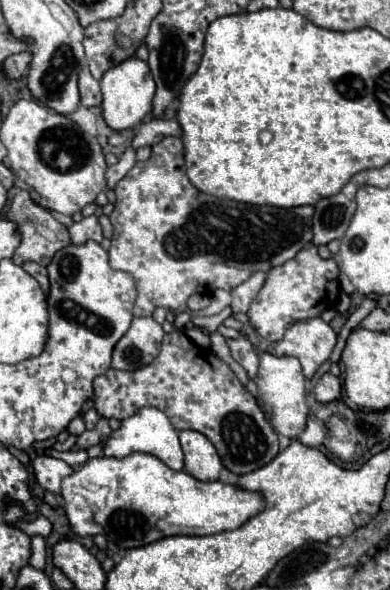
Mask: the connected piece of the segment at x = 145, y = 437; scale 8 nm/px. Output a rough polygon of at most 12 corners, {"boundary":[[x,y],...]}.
{"boundary":[[141,408],[121,420],[103,456],[153,454],[183,470],[183,450],[169,418]]}

